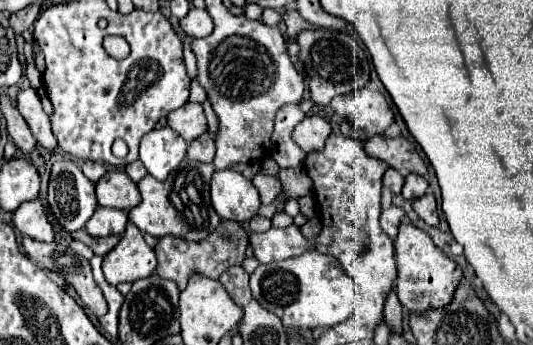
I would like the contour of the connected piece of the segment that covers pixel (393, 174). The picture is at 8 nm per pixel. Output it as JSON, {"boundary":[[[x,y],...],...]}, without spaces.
{"boundary":[[[387,169],[387,173],[383,175],[383,185],[389,187],[393,193],[401,193],[403,187],[403,175],[395,169]]]}

